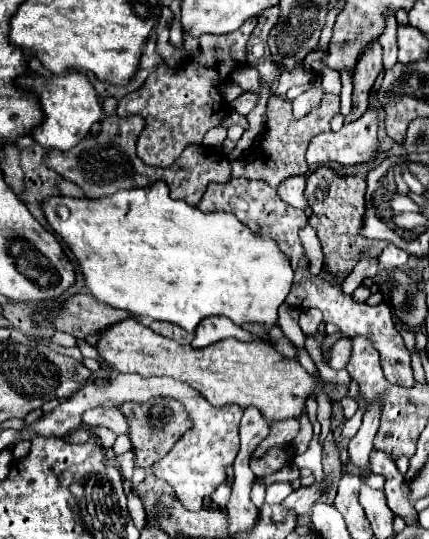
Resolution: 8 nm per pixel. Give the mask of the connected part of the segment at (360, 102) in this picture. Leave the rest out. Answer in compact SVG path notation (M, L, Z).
M377 42L355 66L355 76L353 76L353 108L351 108L351 114L347 116L351 120L357 120L369 108L369 92L371 92L379 72L383 70L381 54L383 54L383 50L381 50L381 44Z

